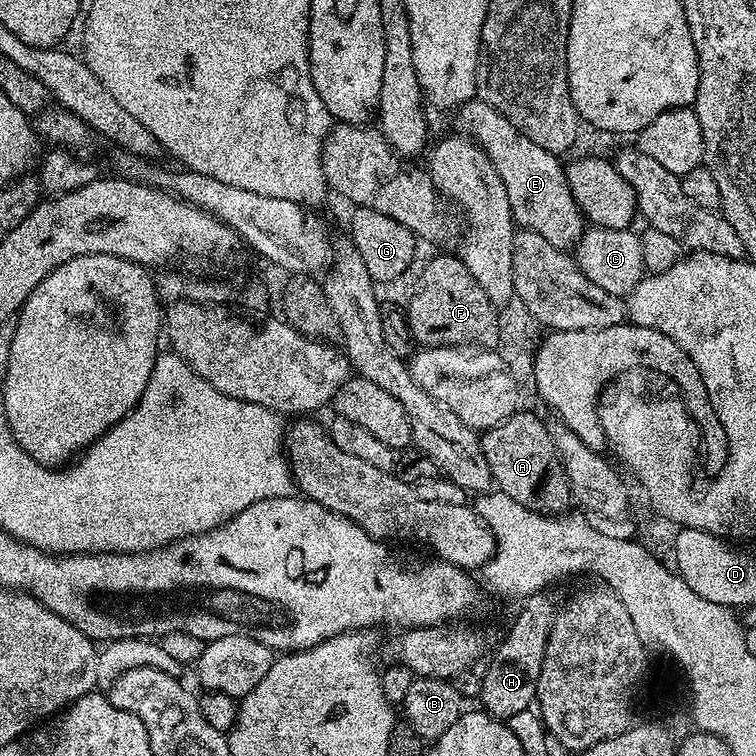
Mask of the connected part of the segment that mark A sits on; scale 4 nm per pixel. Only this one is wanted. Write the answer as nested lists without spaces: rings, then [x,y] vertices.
[[[517,410],[504,419],[503,424],[485,428],[479,433],[486,466],[490,466],[492,483],[514,502],[522,502],[530,510],[541,514],[564,514],[573,503],[570,482],[562,466],[562,458],[554,446],[552,429],[532,412]]]

